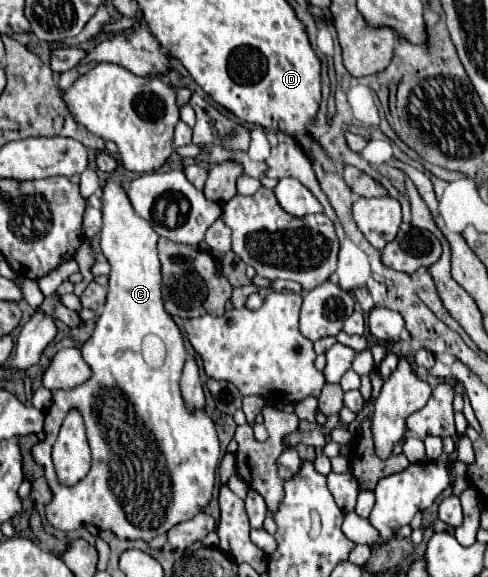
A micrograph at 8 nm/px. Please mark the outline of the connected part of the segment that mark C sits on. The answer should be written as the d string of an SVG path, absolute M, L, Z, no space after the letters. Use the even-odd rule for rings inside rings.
M107 179L107 183L103 185L103 193L101 193L101 211L103 211L103 229L101 229L101 251L103 255L107 257L109 265L111 265L111 273L109 273L109 293L107 293L107 303L103 307L103 313L99 315L97 323L95 323L95 331L91 335L91 339L83 345L83 359L91 365L93 369L93 375L91 379L81 385L81 387L75 387L75 389L69 389L69 391L53 391L53 403L51 407L45 409L45 443L43 445L35 445L33 447L33 459L37 465L43 467L45 471L45 479L49 483L49 489L53 493L53 499L45 505L45 519L59 531L65 531L65 533L71 533L71 531L77 531L81 527L87 527L87 525L95 525L99 529L107 529L107 531L113 531L117 535L117 539L143 539L143 541L151 541L153 537L165 533L165 529L171 529L175 525L179 525L181 521L187 521L187 519L193 519L197 513L205 513L209 503L211 503L211 497L213 497L213 485L215 485L215 469L217 469L217 463L221 459L221 451L219 451L219 441L217 441L217 431L215 431L215 425L211 421L211 417L205 413L205 411L197 411L197 413L189 413L185 409L185 403L183 403L183 397L181 397L181 391L179 391L179 377L181 377L181 369L185 365L185 357L187 357L187 351L185 351L185 343L183 343L183 337L181 337L181 331L179 327L175 325L175 321L167 315L165 307L163 307L163 299L161 299L161 265L159 265L159 257L157 257L157 241L159 241L159 235L153 231L153 227L141 219L125 189ZM147 335L157 335L159 339L163 339L165 343L165 359L163 359L163 365L153 369L145 363L143 355L141 355L141 341L147 337ZM71 407L77 407L85 419L85 427L87 427L87 441L89 441L89 447L91 447L91 455L93 455L93 465L87 473L85 479L81 479L81 483L77 483L75 487L71 489L57 489L57 479L55 479L55 471L53 471L53 461L51 461L51 449L53 449L53 443L57 439L57 433L61 429L61 423L67 415L67 411Z

